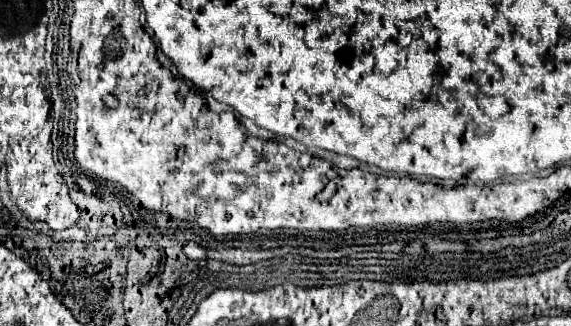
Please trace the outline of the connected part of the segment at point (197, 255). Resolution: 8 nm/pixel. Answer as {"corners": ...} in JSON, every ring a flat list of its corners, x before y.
{"corners":[[188,242,188,244,184,244,184,254,188,256,188,258,192,258,192,260,202,260,202,258,206,258,206,250,202,248,202,246,198,246,198,244,194,244,194,242]]}

